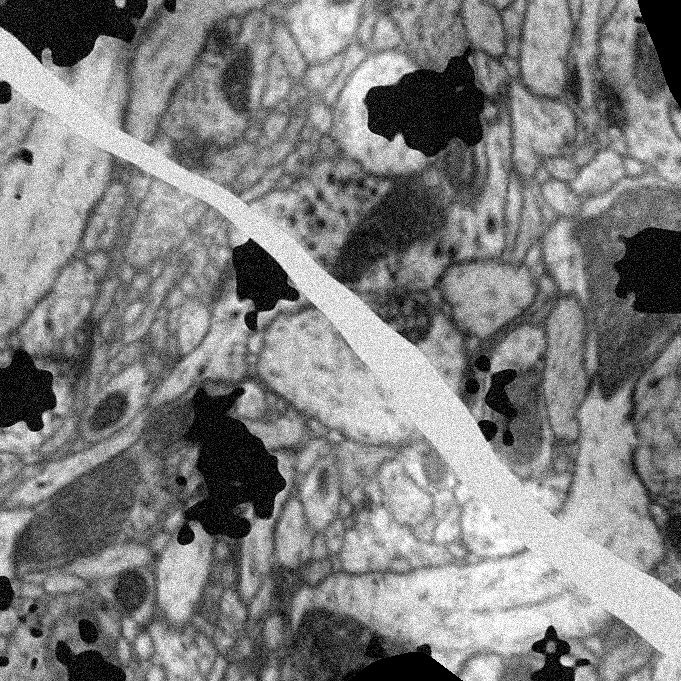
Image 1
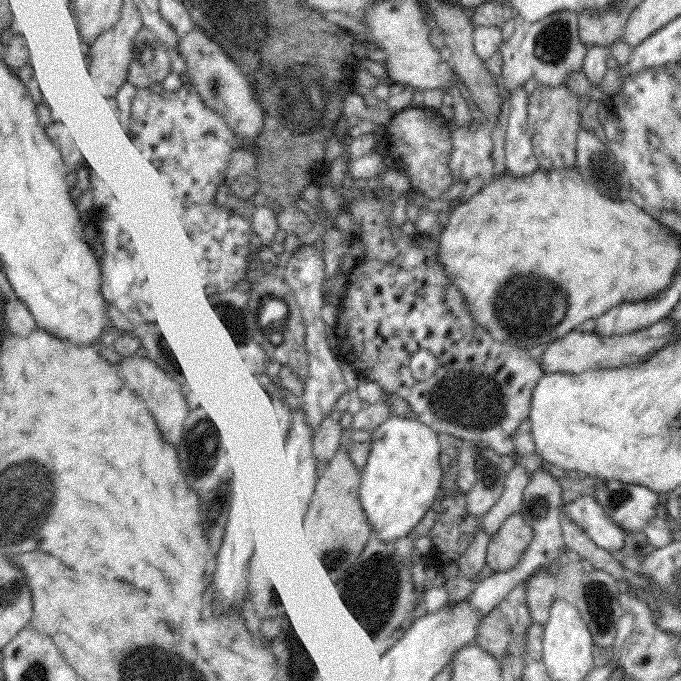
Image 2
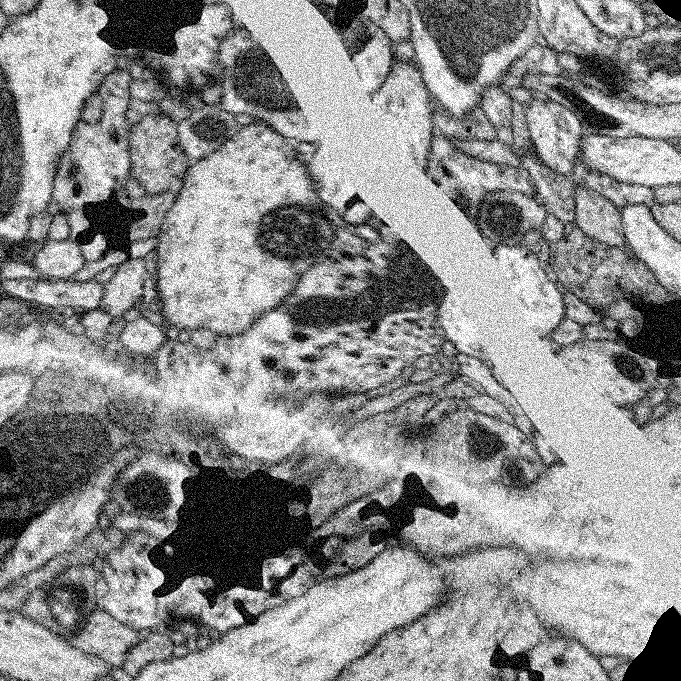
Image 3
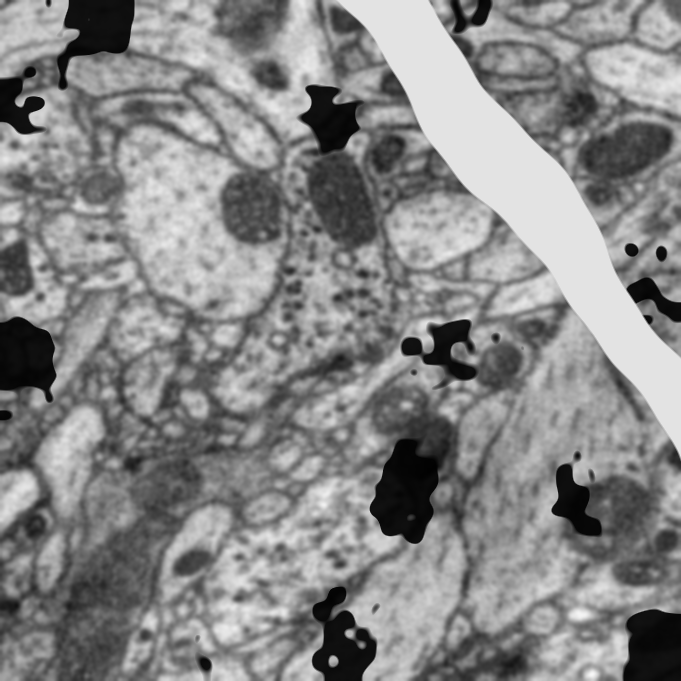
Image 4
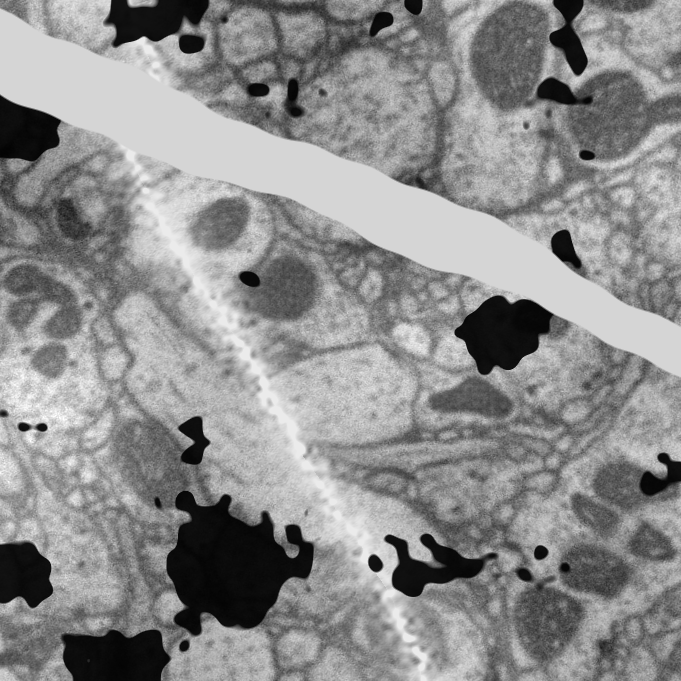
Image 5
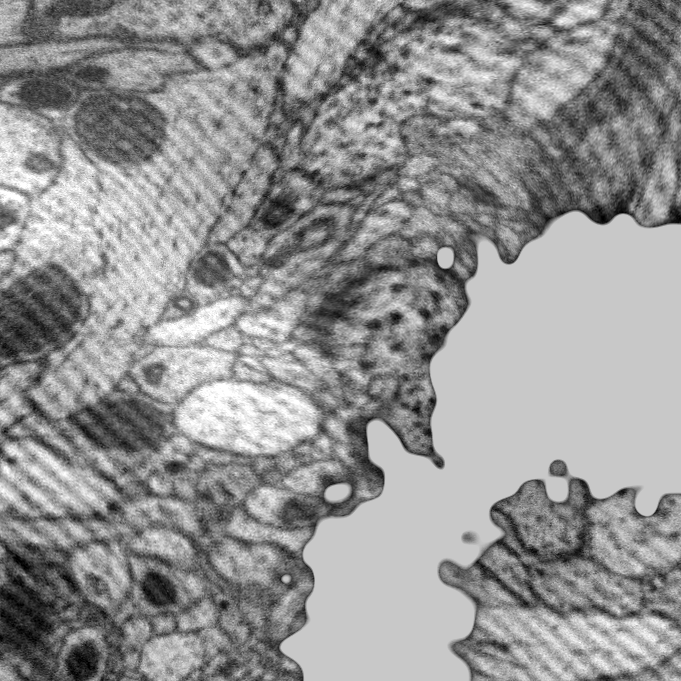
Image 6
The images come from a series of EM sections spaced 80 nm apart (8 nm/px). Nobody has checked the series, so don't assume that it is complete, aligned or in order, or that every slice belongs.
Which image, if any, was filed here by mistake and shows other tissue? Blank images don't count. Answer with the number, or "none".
5

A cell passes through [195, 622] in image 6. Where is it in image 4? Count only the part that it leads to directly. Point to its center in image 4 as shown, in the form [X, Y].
[543, 15]

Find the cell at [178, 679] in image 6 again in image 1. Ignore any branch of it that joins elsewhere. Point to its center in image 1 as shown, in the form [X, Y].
[545, 38]

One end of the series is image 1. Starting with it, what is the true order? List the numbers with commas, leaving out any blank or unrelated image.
1, 3, 4, 2, 6

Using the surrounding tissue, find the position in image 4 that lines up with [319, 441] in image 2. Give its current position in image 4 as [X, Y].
[466, 304]

